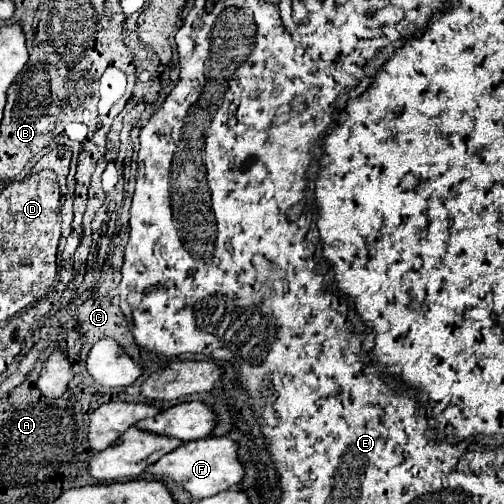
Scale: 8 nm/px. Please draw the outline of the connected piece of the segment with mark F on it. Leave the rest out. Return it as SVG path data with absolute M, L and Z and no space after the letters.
M208 436L200 440L192 440L176 448L174 452L160 458L156 464L148 468L150 474L158 478L172 478L184 486L194 498L208 498L222 490L234 488L244 478L244 466L238 458L238 444L226 436Z

